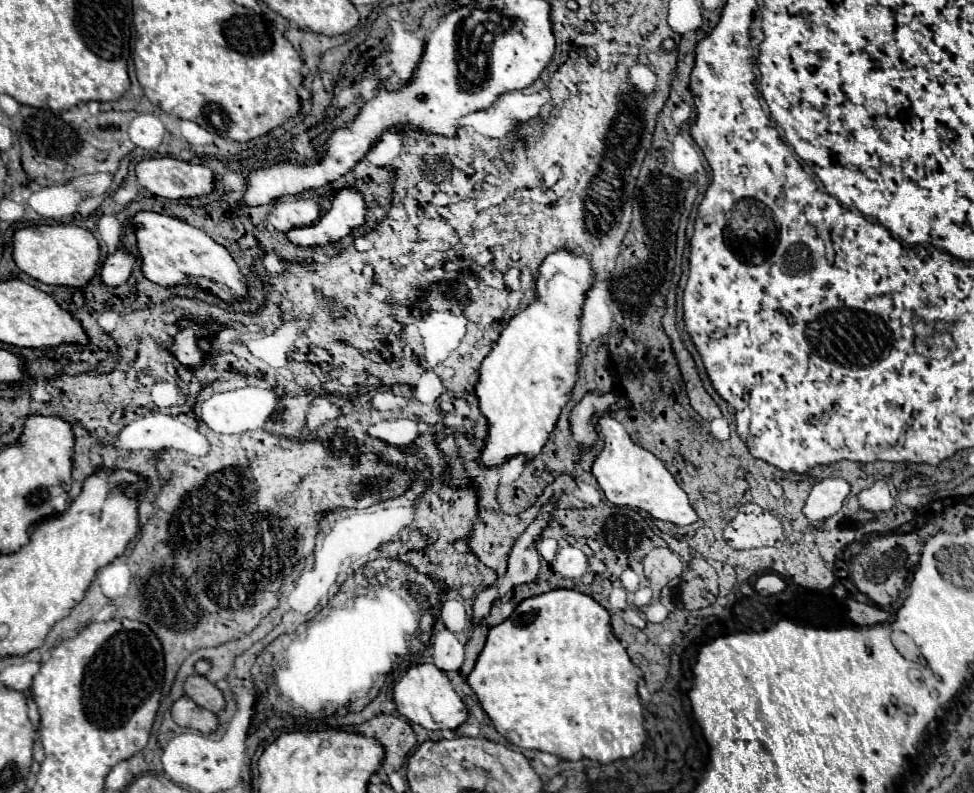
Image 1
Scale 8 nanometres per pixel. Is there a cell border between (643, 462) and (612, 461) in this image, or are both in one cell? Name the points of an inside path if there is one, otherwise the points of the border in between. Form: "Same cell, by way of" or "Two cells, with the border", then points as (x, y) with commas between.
Same cell, by way of (627, 467)

